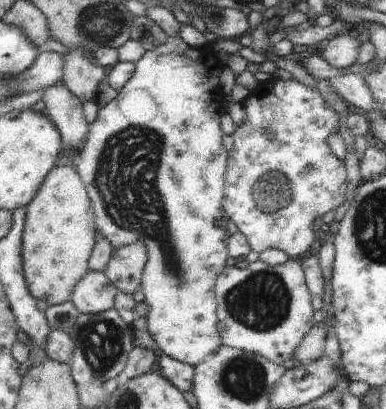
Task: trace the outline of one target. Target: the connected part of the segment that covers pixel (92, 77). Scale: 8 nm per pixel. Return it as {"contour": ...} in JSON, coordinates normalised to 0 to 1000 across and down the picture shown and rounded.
{"contour":[[[197,115],[168,132],[166,183],[161,196],[179,220],[212,249],[249,249],[256,205],[277,198],[277,171],[256,161],[246,142],[225,142],[228,115]]]}

